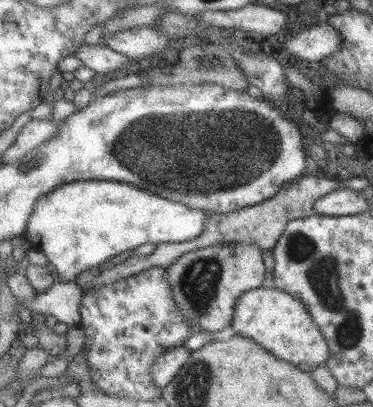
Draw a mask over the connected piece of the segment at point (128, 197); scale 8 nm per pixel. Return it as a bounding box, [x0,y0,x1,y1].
[24,180,214,282]

